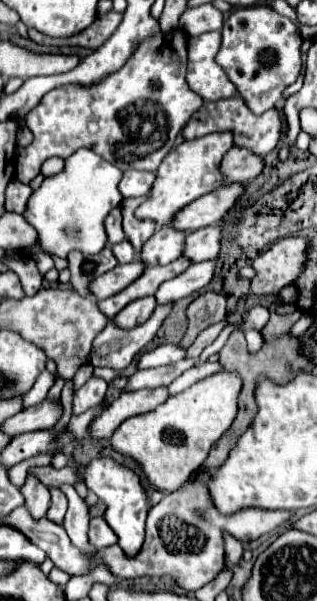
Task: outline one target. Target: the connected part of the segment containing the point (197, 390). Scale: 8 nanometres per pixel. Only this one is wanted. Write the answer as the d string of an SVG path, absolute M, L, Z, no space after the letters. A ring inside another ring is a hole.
M224 370L208 376L188 390L170 396L156 410L124 420L110 440L112 448L130 456L140 466L148 482L160 492L174 492L186 482L186 478L190 478L190 472L206 460L210 446L230 428L238 412L236 402L240 388L242 380L238 374Z

